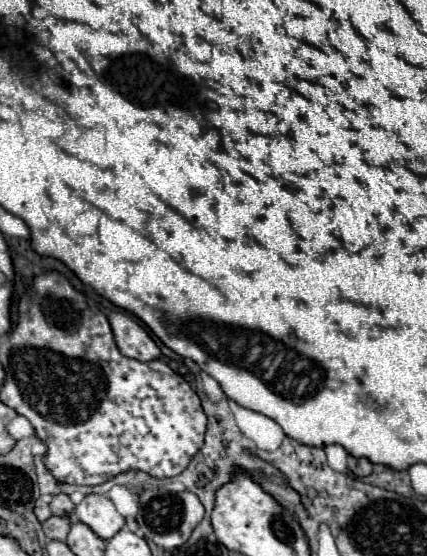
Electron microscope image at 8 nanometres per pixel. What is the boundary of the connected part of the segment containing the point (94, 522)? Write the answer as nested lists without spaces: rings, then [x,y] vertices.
[[[99,494],[85,496],[83,502],[75,506],[73,514],[103,540],[113,538],[121,528],[125,528],[125,518],[115,510],[113,502],[107,496]]]

